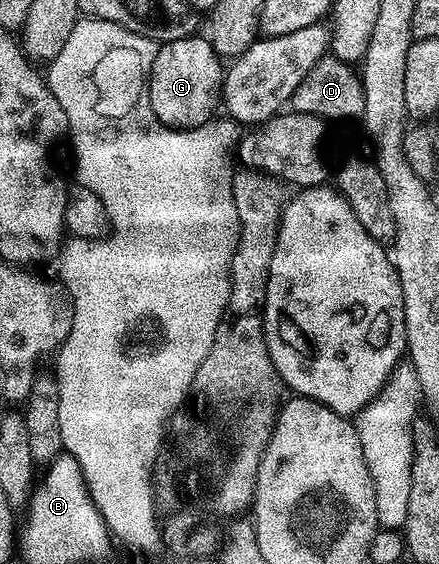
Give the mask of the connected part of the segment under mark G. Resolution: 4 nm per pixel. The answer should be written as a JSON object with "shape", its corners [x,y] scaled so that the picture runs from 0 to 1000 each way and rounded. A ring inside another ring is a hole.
{"shape":[[[446,64],[371,74],[358,85],[346,124],[337,129],[342,190],[355,209],[385,229],[440,229],[472,222],[494,206],[506,179],[513,117],[472,64]]]}

